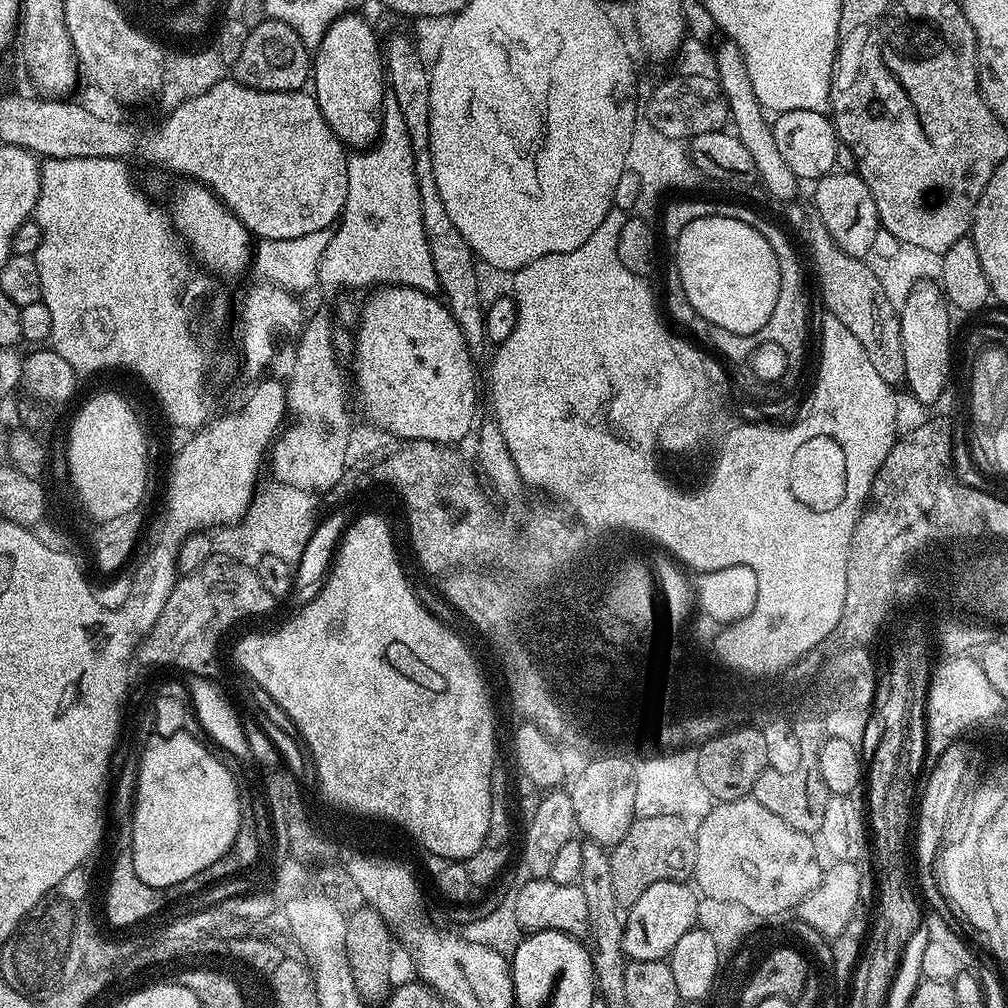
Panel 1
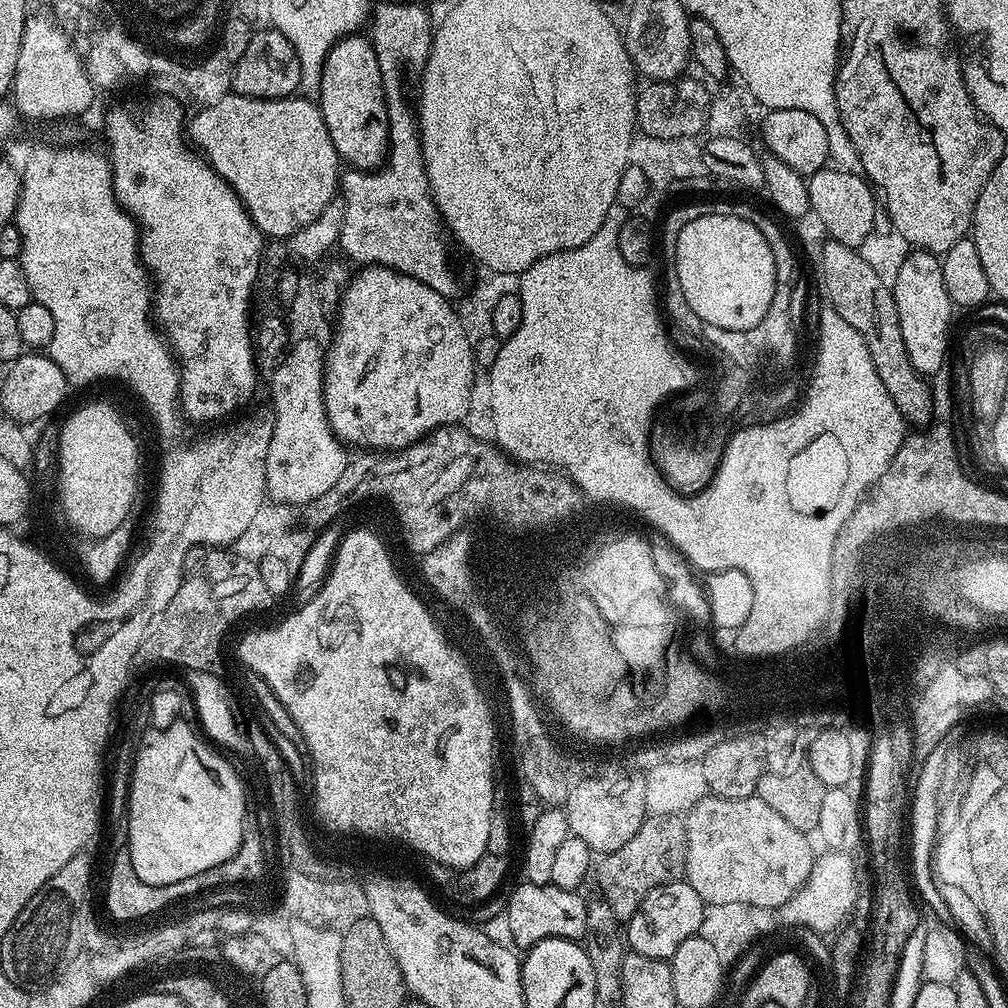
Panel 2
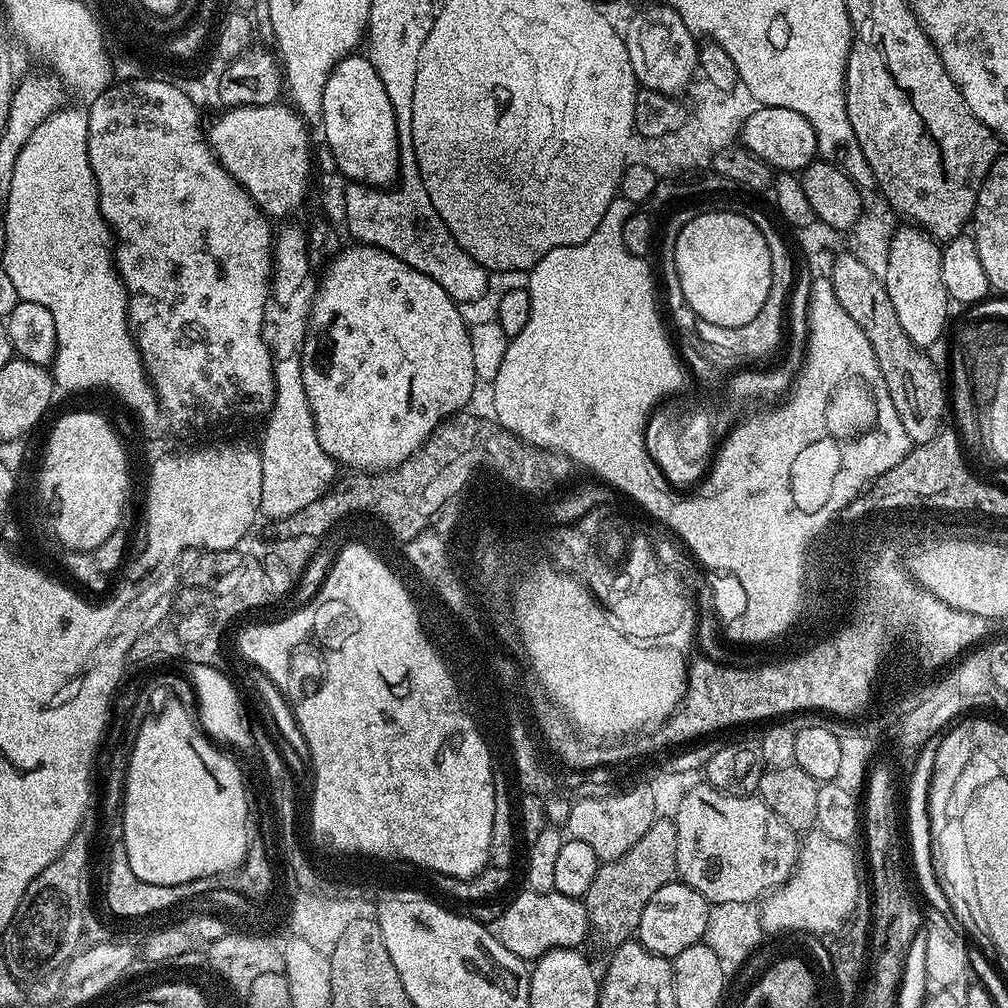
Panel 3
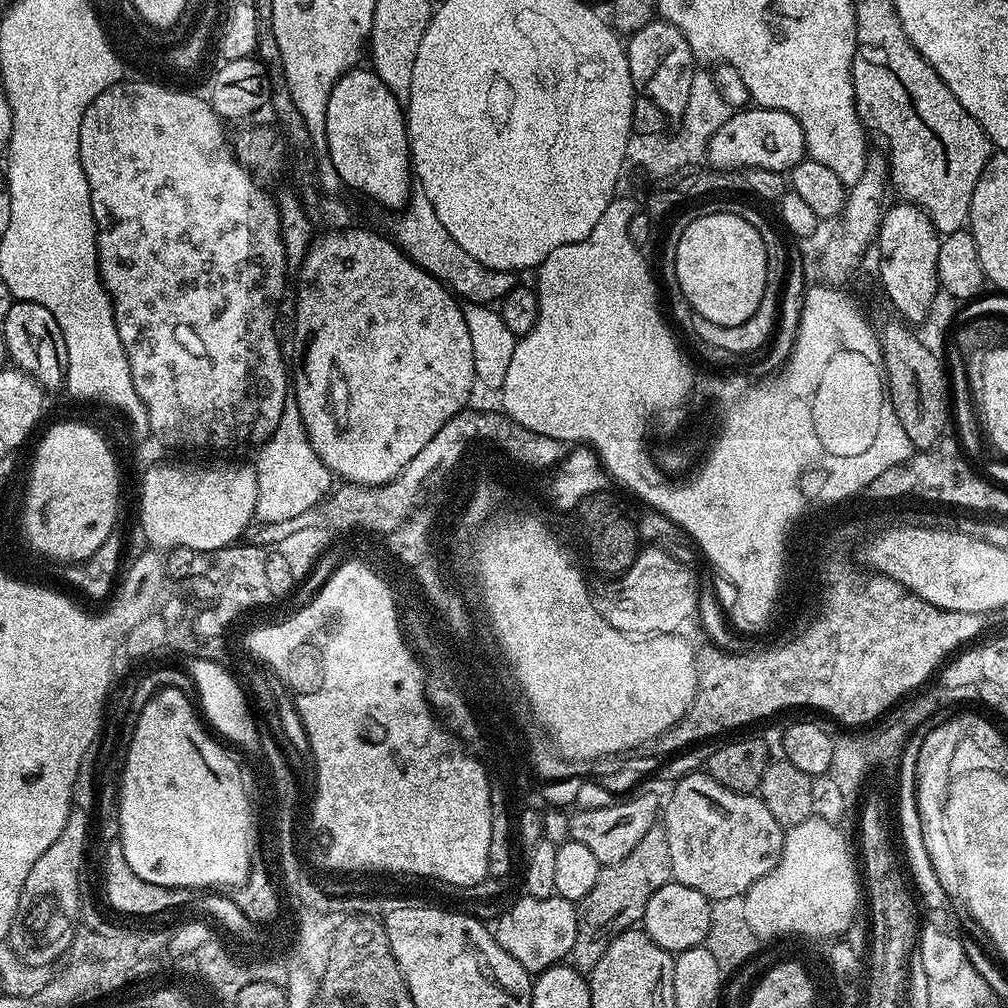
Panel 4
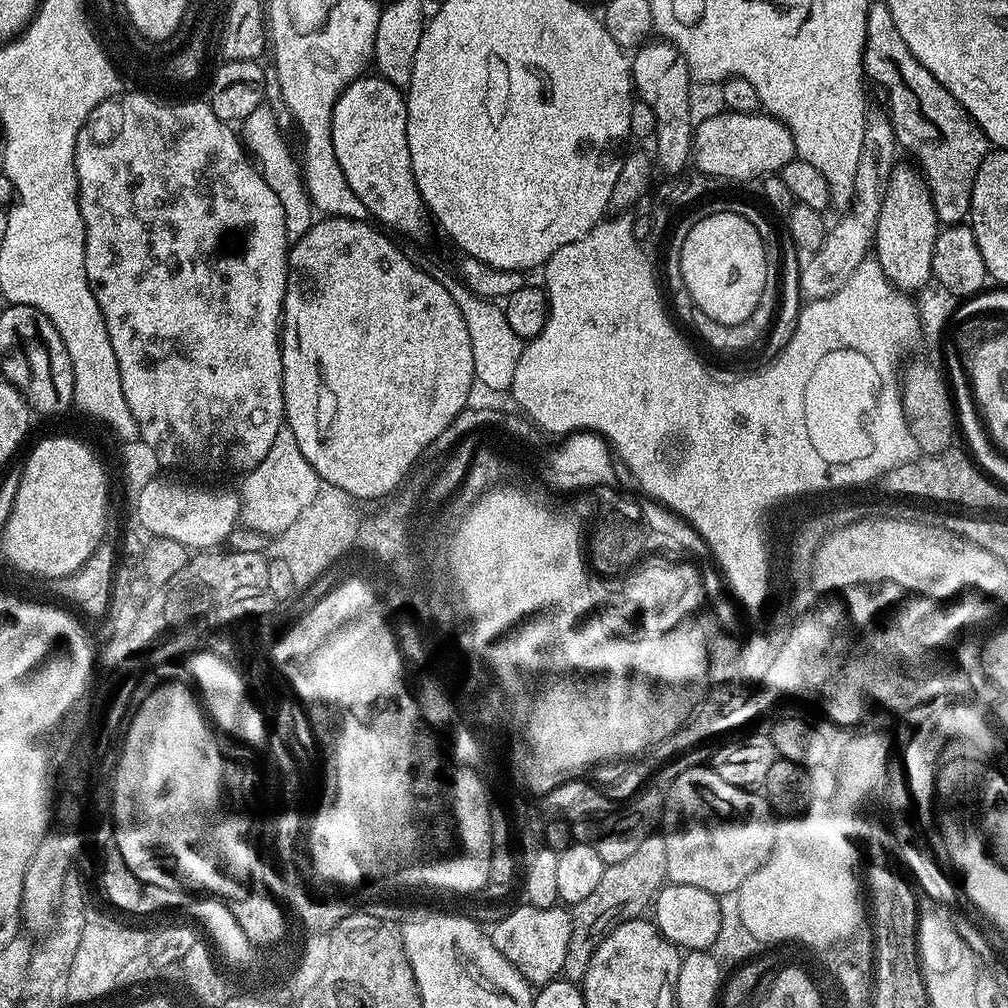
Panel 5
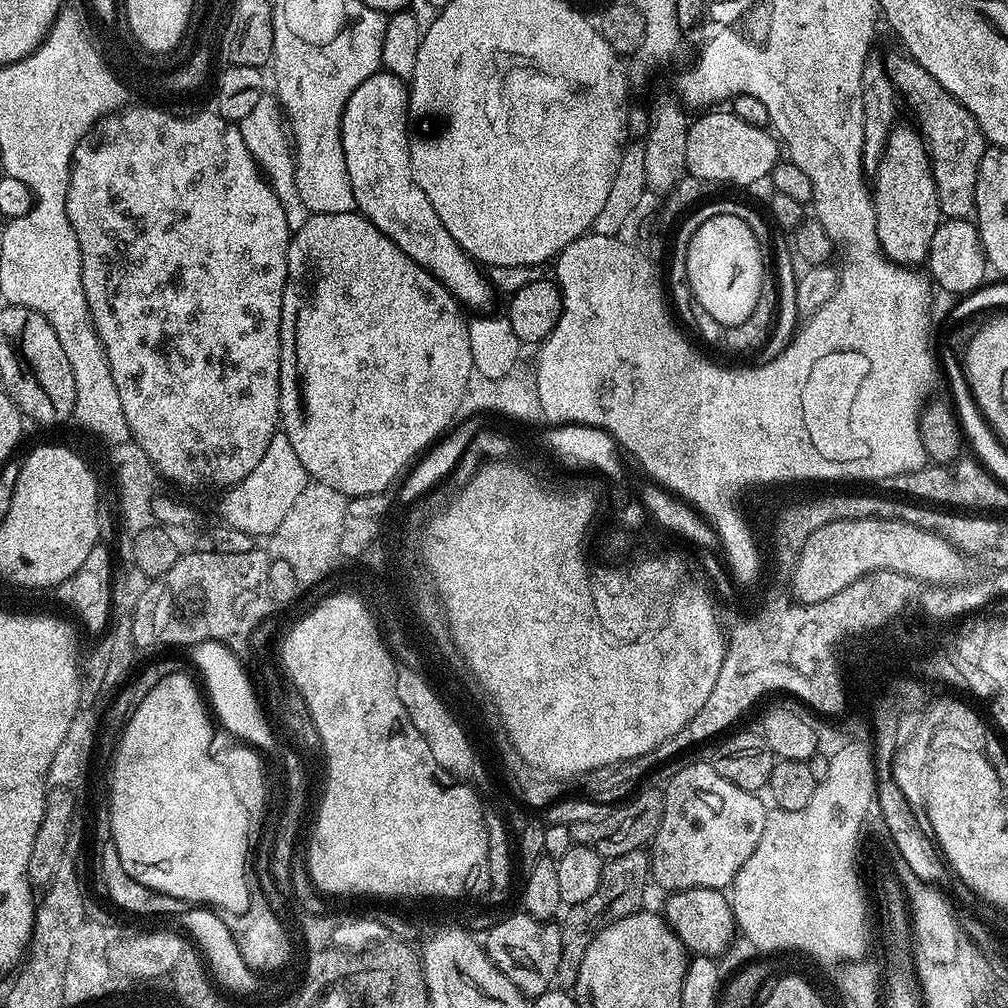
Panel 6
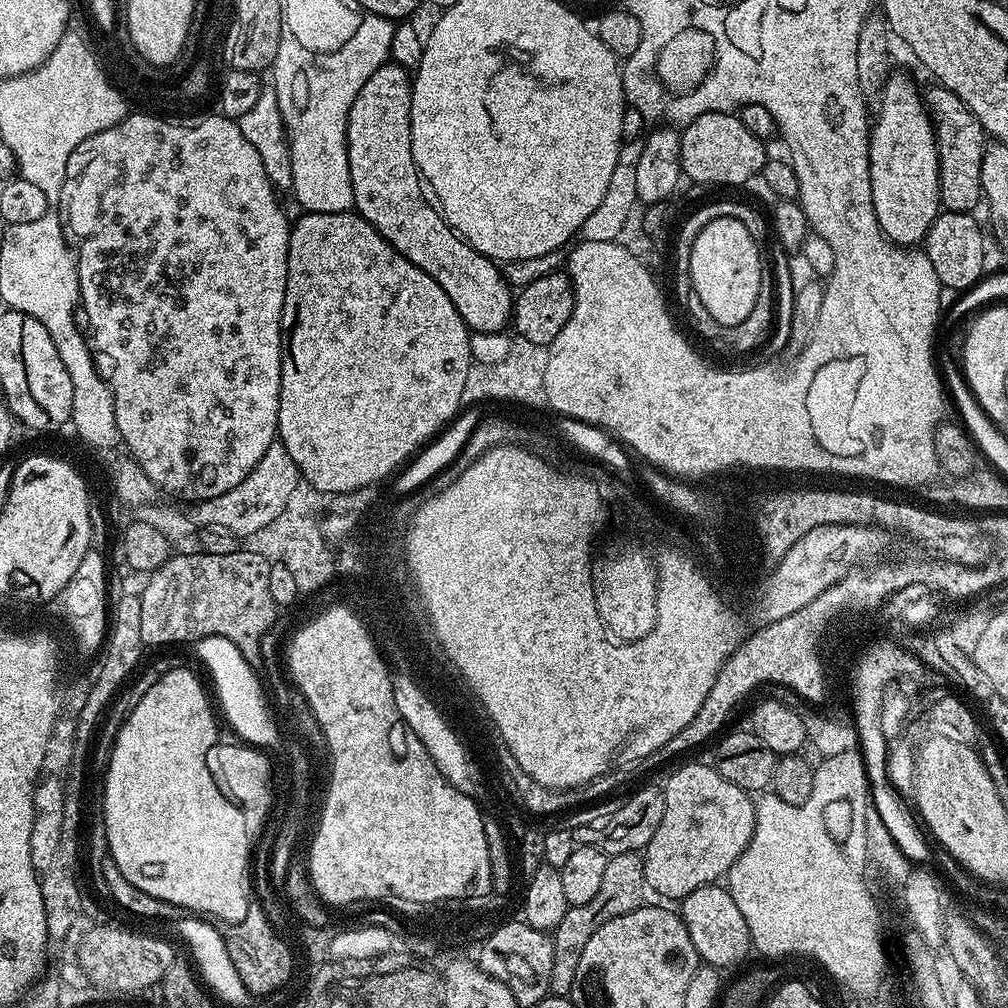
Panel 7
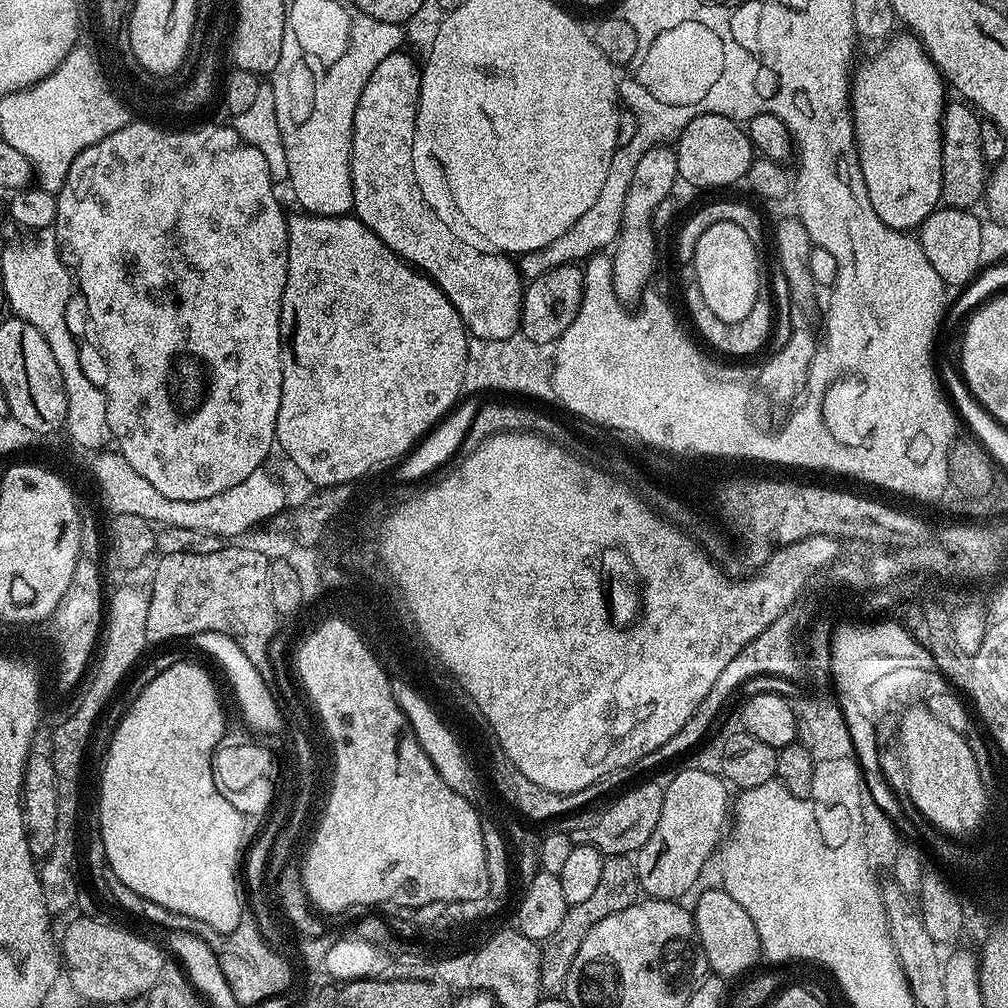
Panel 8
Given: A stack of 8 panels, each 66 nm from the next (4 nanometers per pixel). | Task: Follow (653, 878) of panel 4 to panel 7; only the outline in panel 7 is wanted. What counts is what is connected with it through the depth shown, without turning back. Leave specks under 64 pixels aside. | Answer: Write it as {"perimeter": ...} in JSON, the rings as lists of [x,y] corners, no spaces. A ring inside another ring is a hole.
{"perimeter":[[[627,852],[617,856],[609,856],[606,862],[606,875],[602,878],[602,887],[598,894],[590,898],[582,906],[569,906],[566,918],[558,922],[551,933],[554,946],[554,966],[550,970],[549,993],[553,996],[571,997],[574,986],[574,974],[578,971],[578,958],[582,958],[582,950],[586,950],[586,942],[594,938],[594,930],[606,926],[610,918],[618,918],[622,914],[630,914],[635,908],[645,903],[644,892],[644,857],[640,852]]]}

